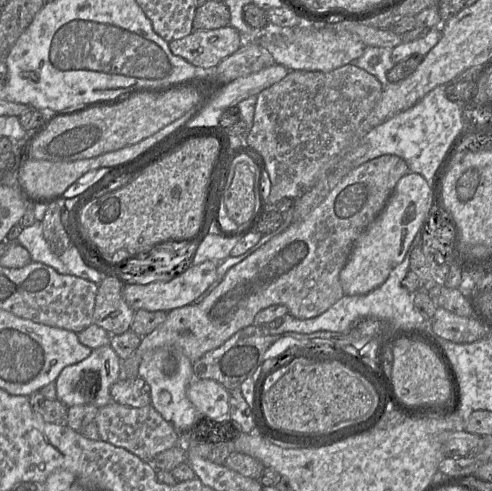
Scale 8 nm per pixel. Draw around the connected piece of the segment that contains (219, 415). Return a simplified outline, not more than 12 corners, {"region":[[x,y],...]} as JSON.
{"region":[[194,378],[186,394],[201,416],[231,420],[229,391]]}

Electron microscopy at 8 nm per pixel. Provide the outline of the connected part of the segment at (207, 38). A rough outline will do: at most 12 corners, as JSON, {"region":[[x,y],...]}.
{"region":[[230,25],[168,42],[194,66],[214,68],[243,44]]}

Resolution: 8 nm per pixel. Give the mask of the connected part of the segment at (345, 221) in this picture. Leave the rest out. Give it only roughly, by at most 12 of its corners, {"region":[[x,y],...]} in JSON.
{"region":[[351,170],[305,218],[169,311],[122,361],[194,362],[272,305],[301,320],[344,296],[355,241],[410,170]]}

